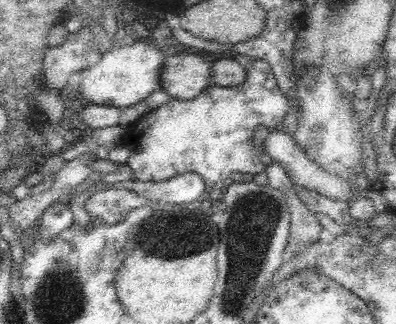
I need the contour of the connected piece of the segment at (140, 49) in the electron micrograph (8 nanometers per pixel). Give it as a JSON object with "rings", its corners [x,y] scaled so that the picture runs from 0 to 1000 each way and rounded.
{"rings":[[[351,123],[331,142],[301,142],[258,160],[258,176],[230,210],[199,222],[207,235],[202,272],[189,309],[215,306],[230,321],[290,330],[301,340],[326,333],[359,309],[369,309],[407,265],[407,201],[414,179],[409,167],[379,136]]]}

